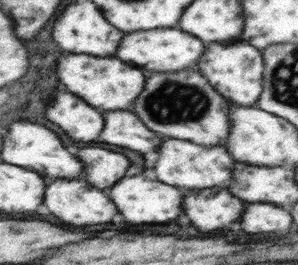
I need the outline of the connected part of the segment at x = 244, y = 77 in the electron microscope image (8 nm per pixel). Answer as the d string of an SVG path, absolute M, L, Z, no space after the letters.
M241 39L234 41L234 44L211 42L206 43L197 68L207 77L208 82L233 105L254 106L258 96L262 94L262 72L264 72L262 58L262 51L258 47Z

